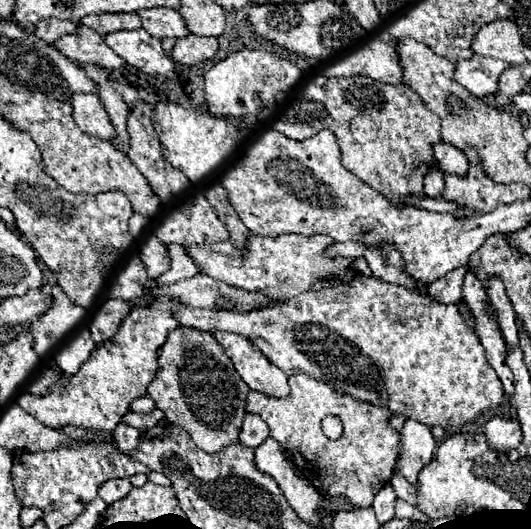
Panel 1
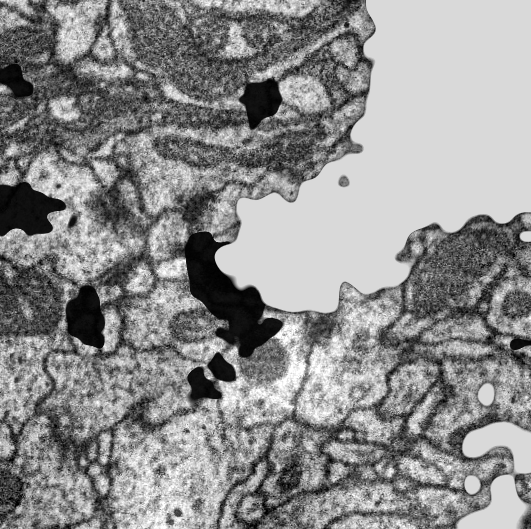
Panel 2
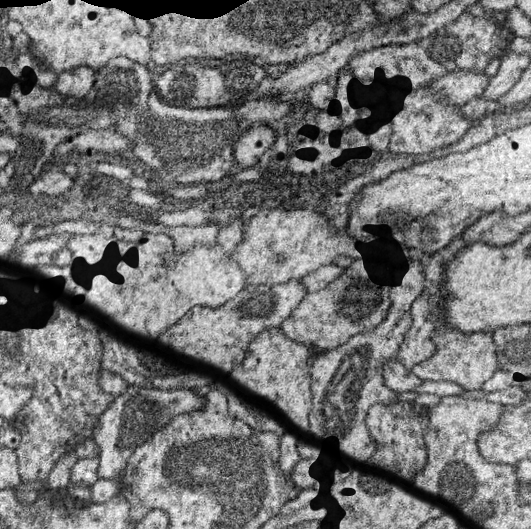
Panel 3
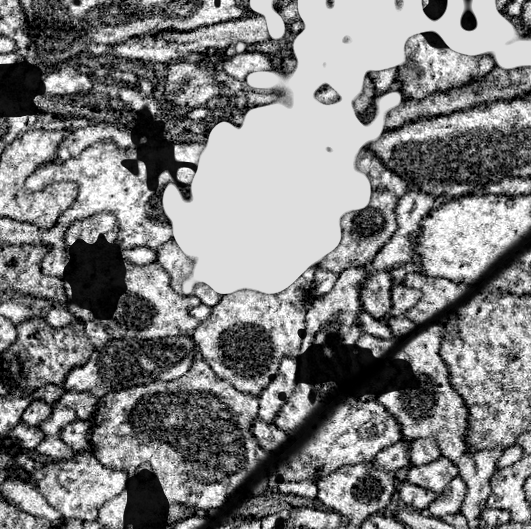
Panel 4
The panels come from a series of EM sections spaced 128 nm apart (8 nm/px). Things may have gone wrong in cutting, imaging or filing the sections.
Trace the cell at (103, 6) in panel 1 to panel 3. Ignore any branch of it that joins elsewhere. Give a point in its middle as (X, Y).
(469, 45)

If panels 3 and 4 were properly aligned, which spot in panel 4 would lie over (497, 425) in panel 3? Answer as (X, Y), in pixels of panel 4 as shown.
(472, 346)

